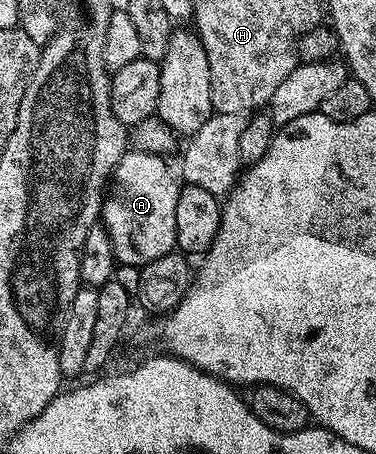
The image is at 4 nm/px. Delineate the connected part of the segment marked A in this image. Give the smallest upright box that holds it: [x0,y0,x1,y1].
[100,149,179,266]

